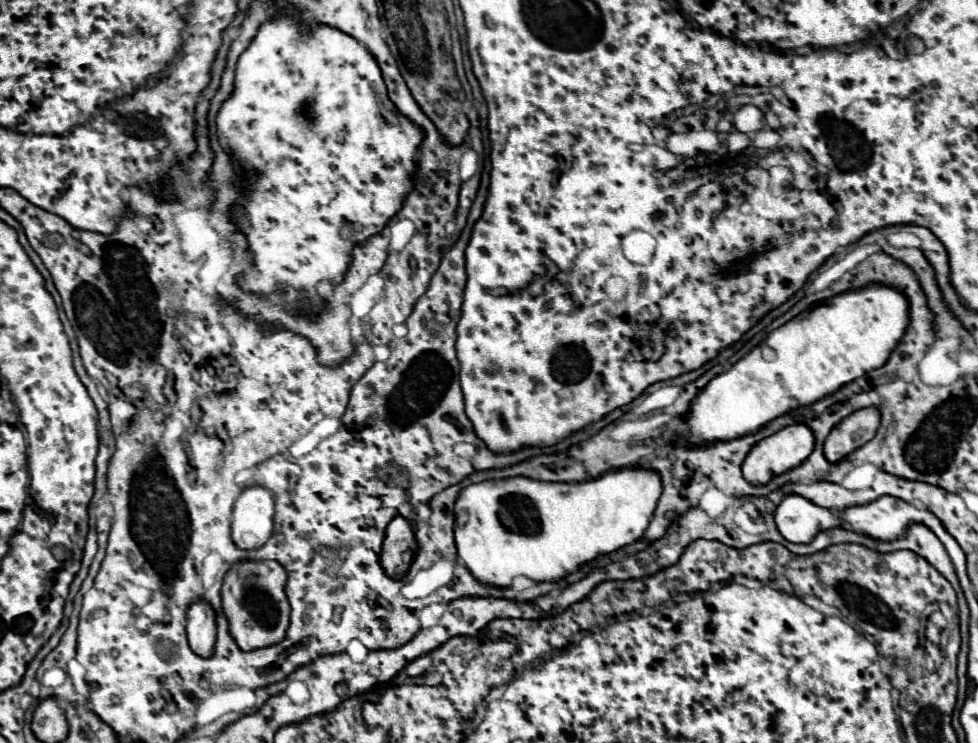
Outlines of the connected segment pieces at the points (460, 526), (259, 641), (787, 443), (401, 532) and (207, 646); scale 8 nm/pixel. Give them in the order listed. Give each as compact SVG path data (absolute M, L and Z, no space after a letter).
M620 468L600 474L586 482L540 482L526 476L482 480L460 490L456 514L456 546L458 558L484 584L510 586L516 576L530 576L536 582L560 580L588 560L610 554L626 544L642 538L662 494L662 478L648 468Z
M276 560L236 562L222 582L222 608L230 622L230 634L242 650L258 650L278 644L286 638L290 622L290 604L284 592L286 570Z
M792 424L786 426L782 430L778 430L776 434L760 440L746 456L746 460L742 462L742 472L746 476L748 482L752 484L766 484L770 482L772 476L778 476L798 464L802 464L814 450L814 434L806 424Z
M396 516L386 528L386 540L382 546L382 568L386 574L392 578L404 574L412 564L416 548L418 542L414 536L414 522L404 516Z
M206 600L192 602L186 614L186 632L190 648L198 656L210 656L216 642L216 614Z

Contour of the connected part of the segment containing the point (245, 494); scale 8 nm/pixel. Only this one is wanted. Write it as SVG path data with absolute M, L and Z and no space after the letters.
M248 486L240 492L232 512L232 538L238 548L260 548L272 536L274 494L264 486Z

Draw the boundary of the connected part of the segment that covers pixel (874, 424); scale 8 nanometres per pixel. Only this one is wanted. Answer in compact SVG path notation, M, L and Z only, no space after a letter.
M876 406L852 412L828 434L824 442L824 456L830 462L846 458L850 452L872 440L878 426L880 426L880 410Z

